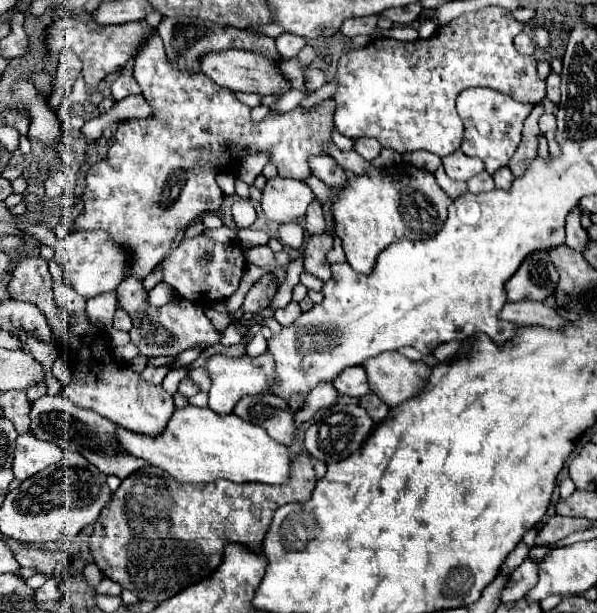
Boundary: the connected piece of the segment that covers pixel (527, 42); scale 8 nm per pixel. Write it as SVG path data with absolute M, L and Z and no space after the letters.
M524 31L514 37L514 45L516 45L516 49L518 49L522 55L534 55L534 51L536 51L536 43L534 43L532 37L530 37L528 33L524 33Z

